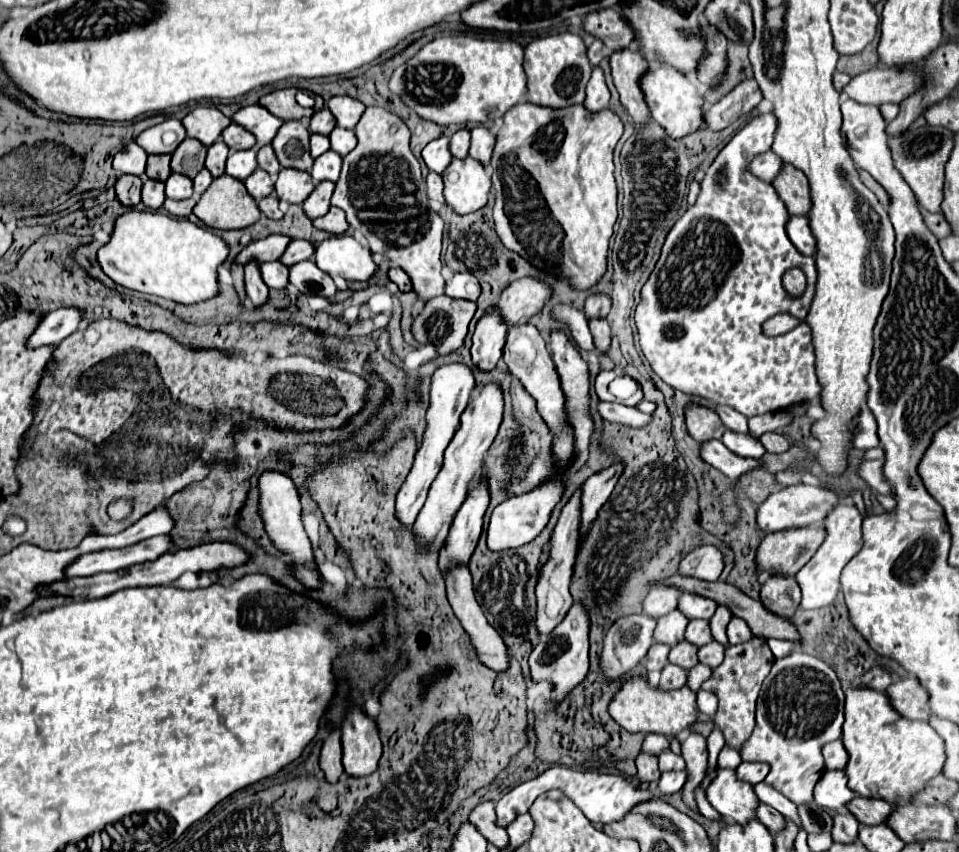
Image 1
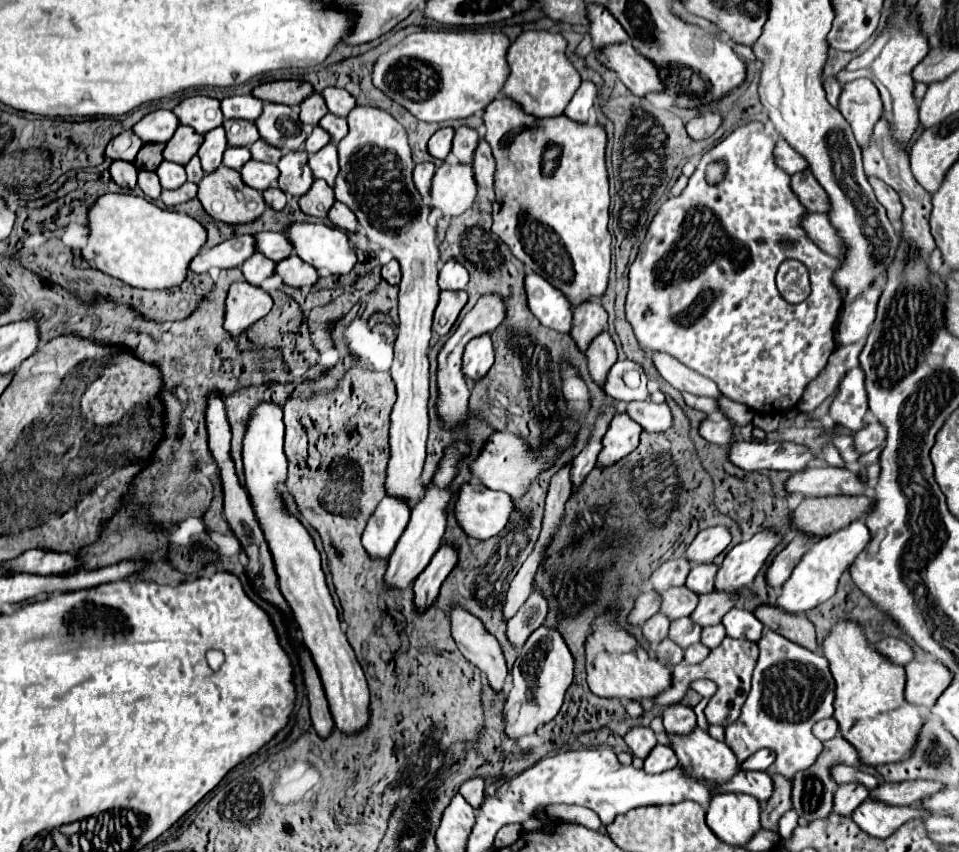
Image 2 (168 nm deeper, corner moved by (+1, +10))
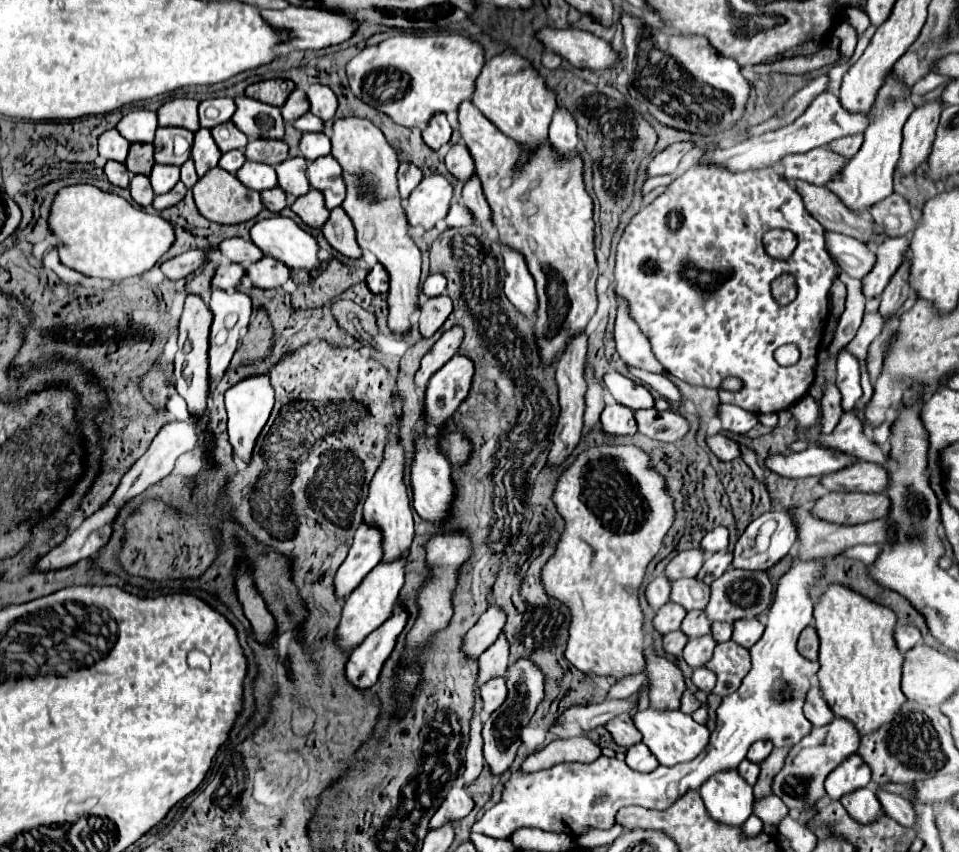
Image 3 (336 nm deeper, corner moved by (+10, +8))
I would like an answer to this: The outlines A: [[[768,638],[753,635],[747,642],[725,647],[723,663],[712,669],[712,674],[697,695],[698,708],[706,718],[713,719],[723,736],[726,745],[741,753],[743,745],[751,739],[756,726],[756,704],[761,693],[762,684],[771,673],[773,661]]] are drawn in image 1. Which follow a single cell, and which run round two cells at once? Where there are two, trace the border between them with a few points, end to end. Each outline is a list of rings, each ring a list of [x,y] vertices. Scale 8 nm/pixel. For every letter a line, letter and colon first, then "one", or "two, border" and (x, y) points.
A: two, border (702, 689), (709, 690), (716, 696), (717, 707), (712, 718)

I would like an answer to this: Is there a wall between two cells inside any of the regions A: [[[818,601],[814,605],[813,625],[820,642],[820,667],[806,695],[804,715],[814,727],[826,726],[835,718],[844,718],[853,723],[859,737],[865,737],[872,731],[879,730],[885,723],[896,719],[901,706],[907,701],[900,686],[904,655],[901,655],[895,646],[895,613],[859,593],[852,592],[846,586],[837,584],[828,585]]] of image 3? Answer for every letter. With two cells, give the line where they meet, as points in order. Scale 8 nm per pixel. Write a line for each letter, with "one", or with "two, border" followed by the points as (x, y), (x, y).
A: two, border (816, 677), (821, 696), (836, 717)

